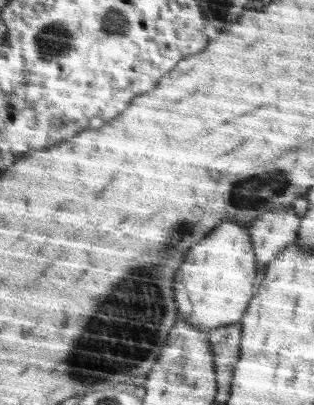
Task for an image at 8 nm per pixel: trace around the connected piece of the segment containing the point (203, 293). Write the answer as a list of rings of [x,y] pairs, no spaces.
[[[224,220],[188,254],[176,272],[175,301],[178,319],[186,320],[201,332],[240,322],[257,290],[260,272],[248,226]]]

